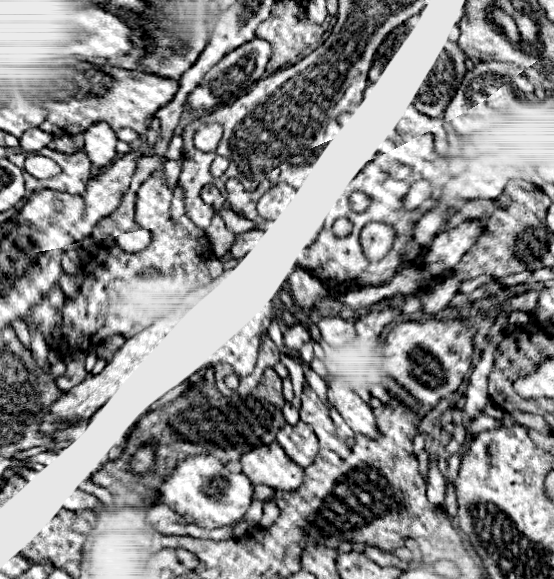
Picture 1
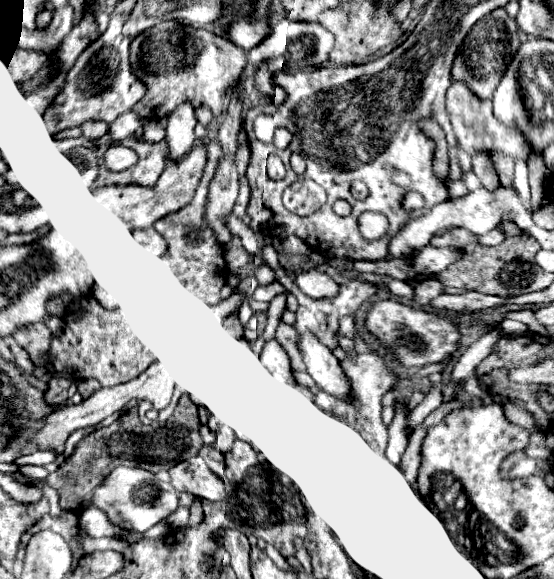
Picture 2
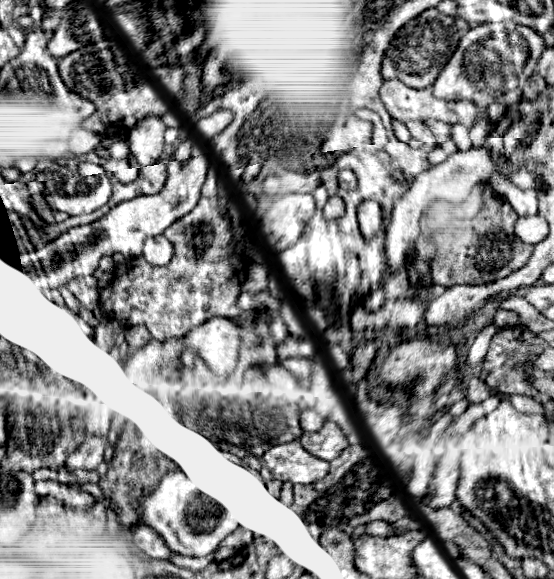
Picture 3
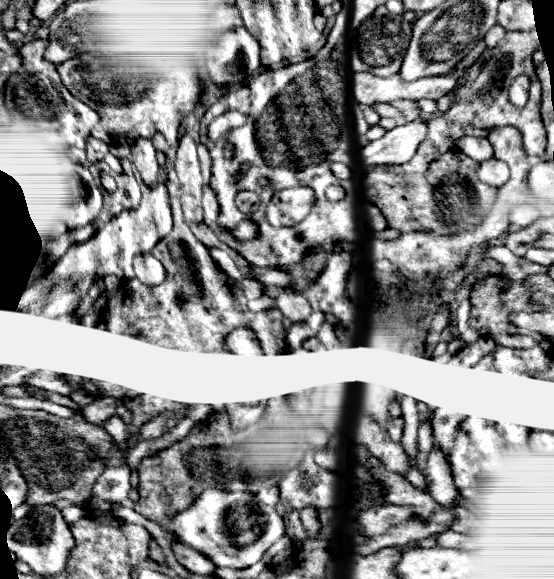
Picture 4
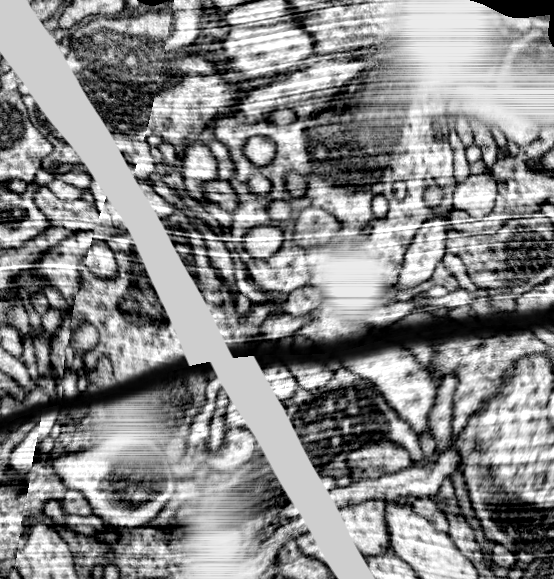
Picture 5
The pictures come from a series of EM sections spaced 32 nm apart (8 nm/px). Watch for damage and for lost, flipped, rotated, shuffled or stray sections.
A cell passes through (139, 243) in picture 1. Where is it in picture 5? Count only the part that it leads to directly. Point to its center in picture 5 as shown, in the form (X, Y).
(99, 260)

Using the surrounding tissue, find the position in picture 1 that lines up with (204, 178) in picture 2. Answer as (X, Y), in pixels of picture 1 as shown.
(132, 185)

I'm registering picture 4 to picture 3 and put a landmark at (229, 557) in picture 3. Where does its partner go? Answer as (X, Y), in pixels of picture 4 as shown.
(282, 561)

